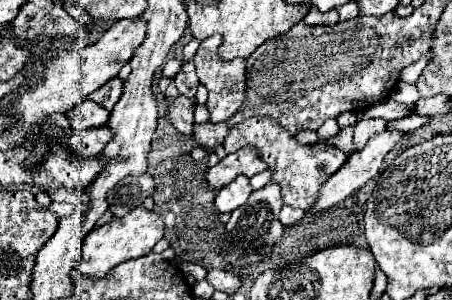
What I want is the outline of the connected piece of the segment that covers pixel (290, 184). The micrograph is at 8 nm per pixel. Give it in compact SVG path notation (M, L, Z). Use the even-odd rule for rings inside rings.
M249 118L249 120L233 126L223 142L225 152L227 152L227 142L235 142L235 148L231 148L231 150L237 150L243 146L253 146L261 154L261 158L265 162L269 162L269 170L275 172L271 176L271 180L279 182L283 202L293 206L293 208L301 208L301 210L307 210L309 206L313 206L313 202L317 198L317 190L321 188L321 184L333 172L337 172L347 160L347 156L341 150L337 150L329 144L323 144L323 142L311 144L311 146L297 144L293 140L293 136L285 134L281 130L281 126L269 118Z

